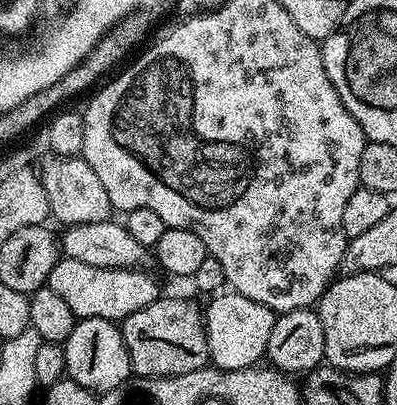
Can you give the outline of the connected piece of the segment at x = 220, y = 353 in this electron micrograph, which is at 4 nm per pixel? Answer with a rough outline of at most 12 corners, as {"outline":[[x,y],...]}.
{"outline":[[236,292],[204,307],[209,361],[245,370],[266,357],[277,314]]}

